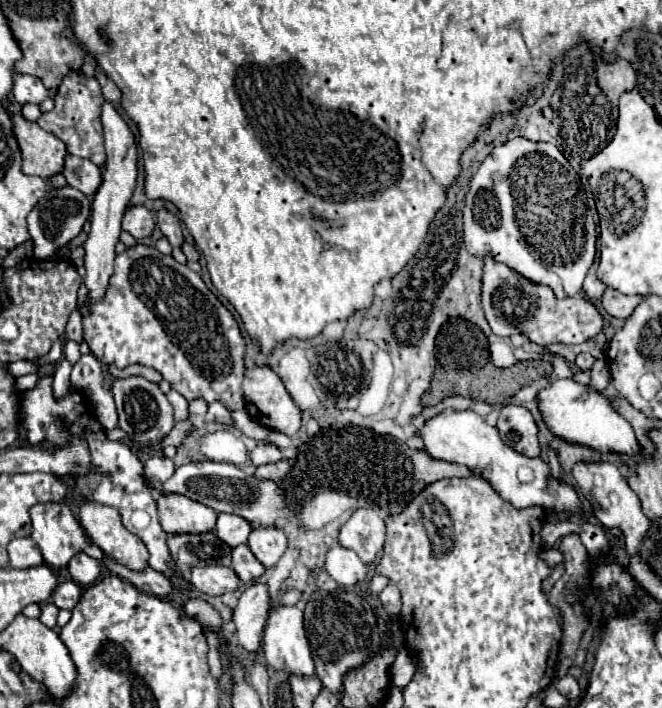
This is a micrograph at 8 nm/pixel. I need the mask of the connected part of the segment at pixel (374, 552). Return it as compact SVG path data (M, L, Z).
M356 510L340 528L340 544L354 550L364 564L372 564L384 548L386 526L376 510Z

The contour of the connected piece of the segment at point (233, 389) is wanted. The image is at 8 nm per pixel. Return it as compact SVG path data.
M136 244L116 256L114 274L108 280L106 294L100 302L90 304L90 312L82 316L82 326L84 340L102 364L114 364L116 368L146 364L162 372L164 380L168 380L186 400L204 398L208 404L218 400L230 410L244 408L242 378L246 344L238 322L196 272L178 264L172 256L160 254L154 246Z

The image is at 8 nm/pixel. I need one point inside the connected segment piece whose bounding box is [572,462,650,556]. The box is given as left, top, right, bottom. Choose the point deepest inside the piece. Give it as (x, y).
(615, 505)

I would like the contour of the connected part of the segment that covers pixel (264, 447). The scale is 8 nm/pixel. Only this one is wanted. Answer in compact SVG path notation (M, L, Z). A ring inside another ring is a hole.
M262 442L258 444L252 452L250 452L250 460L254 466L262 466L262 464L270 464L270 462L278 462L282 458L282 450L274 444Z

